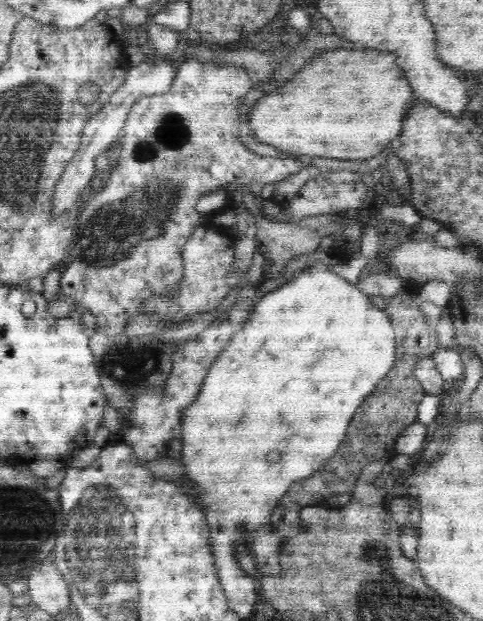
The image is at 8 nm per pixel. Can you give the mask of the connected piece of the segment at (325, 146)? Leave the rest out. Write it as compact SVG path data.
M363 48L363 50L345 50L345 49L333 49L321 57L317 57L313 63L309 63L301 73L297 73L297 77L287 83L285 87L281 87L277 93L269 95L269 97L263 97L253 113L250 115L250 127L254 131L254 136L258 142L274 145L281 151L289 151L289 154L293 153L293 156L298 155L317 155L317 157L333 157L333 159L347 159L347 161L369 159L379 155L395 137L400 137L403 132L403 119L407 117L413 101L416 99L416 95L413 94L413 90L409 87L409 81L403 77L401 68L397 65L397 56L392 53L380 52L369 48Z

